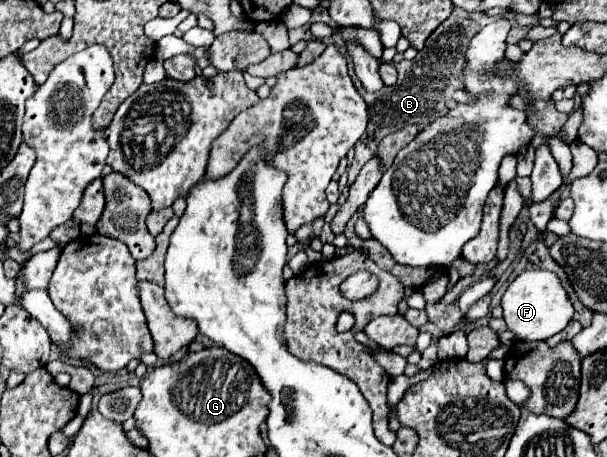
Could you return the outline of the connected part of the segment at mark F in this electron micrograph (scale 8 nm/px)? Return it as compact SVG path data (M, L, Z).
M536 269L536 271L524 271L520 273L506 289L502 297L504 307L504 319L508 329L524 341L540 341L548 339L556 333L560 333L574 317L572 301L568 299L566 289L562 287L560 279L552 271Z

